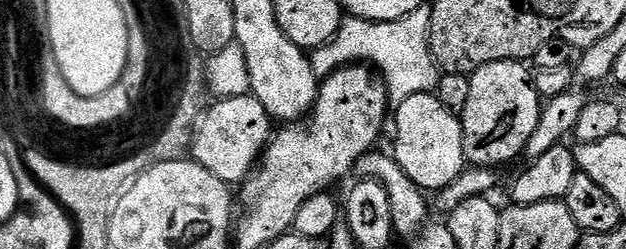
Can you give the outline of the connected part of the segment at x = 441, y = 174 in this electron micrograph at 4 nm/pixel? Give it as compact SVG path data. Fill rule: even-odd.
M438 94L414 95L393 111L393 123L395 119L395 156L394 162L409 173L409 177L424 192L434 193L440 191L445 185L449 185L465 169L463 158L463 125L460 116L447 108L446 102L440 99Z

